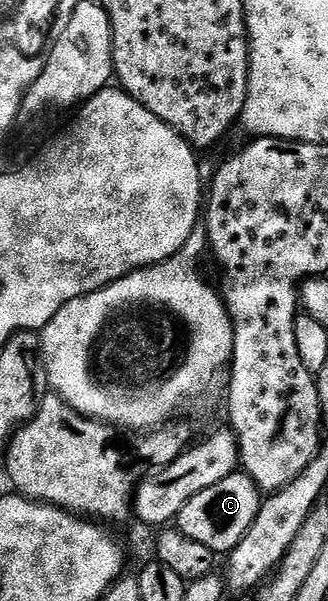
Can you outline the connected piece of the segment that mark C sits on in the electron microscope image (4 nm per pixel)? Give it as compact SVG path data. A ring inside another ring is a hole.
M236 471L229 474L221 483L213 483L205 491L193 495L185 507L181 507L177 518L177 527L189 539L197 539L197 543L205 543L217 555L230 554L231 550L241 543L245 531L257 519L257 511L261 504L261 491L248 473Z

